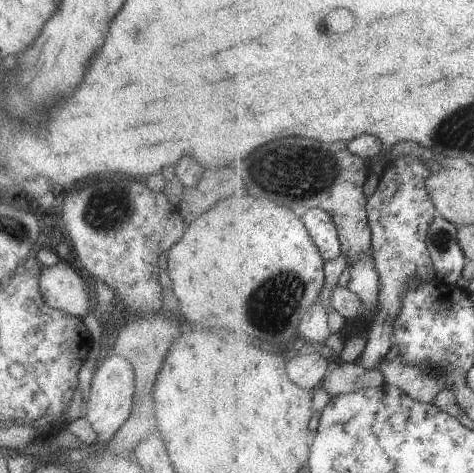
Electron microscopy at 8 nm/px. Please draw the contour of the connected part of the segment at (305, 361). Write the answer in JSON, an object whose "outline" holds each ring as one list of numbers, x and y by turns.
{"outline":[[320,353,296,355,288,361,287,372,294,383,313,393,327,376,329,361]]}

